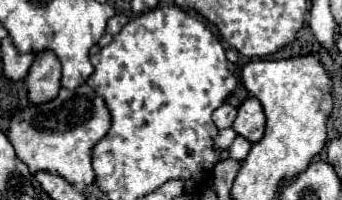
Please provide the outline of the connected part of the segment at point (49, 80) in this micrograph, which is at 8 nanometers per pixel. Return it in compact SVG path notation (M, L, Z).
M40 51L36 53L36 59L30 69L32 71L28 71L26 75L30 103L50 101L52 97L56 97L62 77L62 67L58 57L52 51Z

